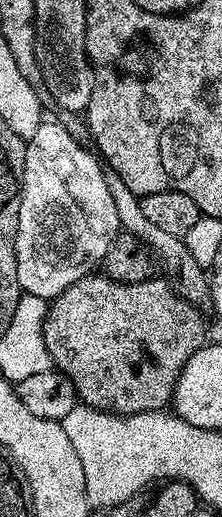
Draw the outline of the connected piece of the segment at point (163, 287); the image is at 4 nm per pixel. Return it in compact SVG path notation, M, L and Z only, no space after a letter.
M89 273L78 281L74 281L74 285L70 285L62 294L48 303L48 312L44 321L45 347L49 351L51 366L73 383L73 389L81 404L96 407L99 411L110 411L114 415L137 415L143 411L158 411L171 404L172 390L176 388L176 382L186 361L190 361L190 357L205 342L204 319L200 316L200 311L201 308L197 304L186 302L170 286L167 278L153 277L141 283L119 283L103 273Z

